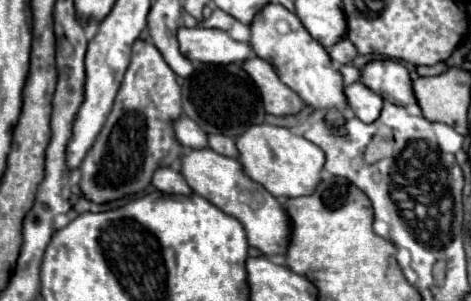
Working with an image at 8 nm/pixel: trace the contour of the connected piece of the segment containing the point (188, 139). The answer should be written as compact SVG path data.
M185 115L179 117L173 123L173 127L175 127L175 135L183 147L191 147L191 149L205 147L207 133L201 131L201 127L197 127L197 123L193 123L189 117L185 117Z

